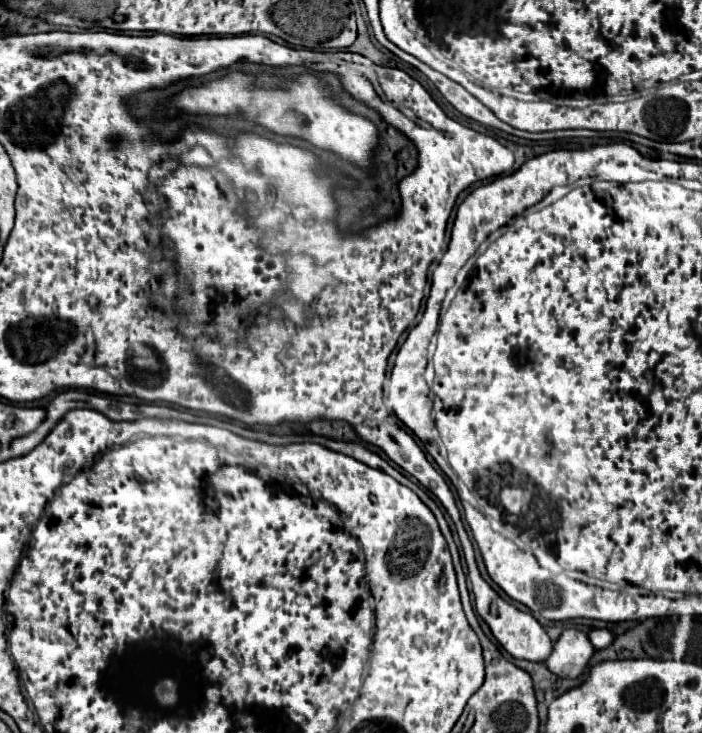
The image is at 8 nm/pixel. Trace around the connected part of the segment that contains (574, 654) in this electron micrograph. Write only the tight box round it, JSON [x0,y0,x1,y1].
[545,630,595,678]

